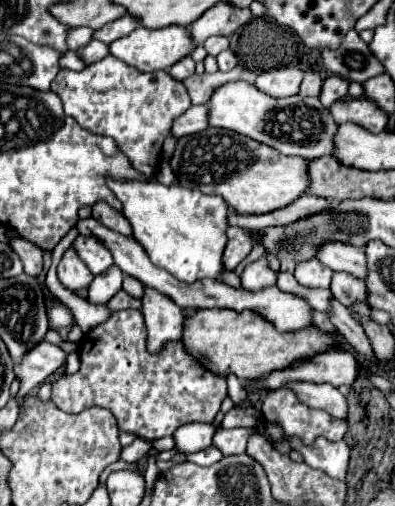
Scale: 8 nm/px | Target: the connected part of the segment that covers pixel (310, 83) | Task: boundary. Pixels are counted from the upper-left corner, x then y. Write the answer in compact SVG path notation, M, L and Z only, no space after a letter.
M309 71L309 73L305 73L305 79L303 79L303 83L301 83L301 89L299 89L299 95L313 95L313 97L317 97L319 93L321 93L321 85L323 85L323 79L317 75L317 73L313 73L313 71Z

